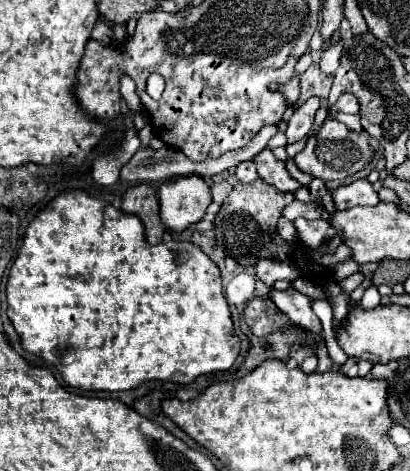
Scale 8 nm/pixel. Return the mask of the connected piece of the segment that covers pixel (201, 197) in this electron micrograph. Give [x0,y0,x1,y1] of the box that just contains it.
[159,177,211,231]

